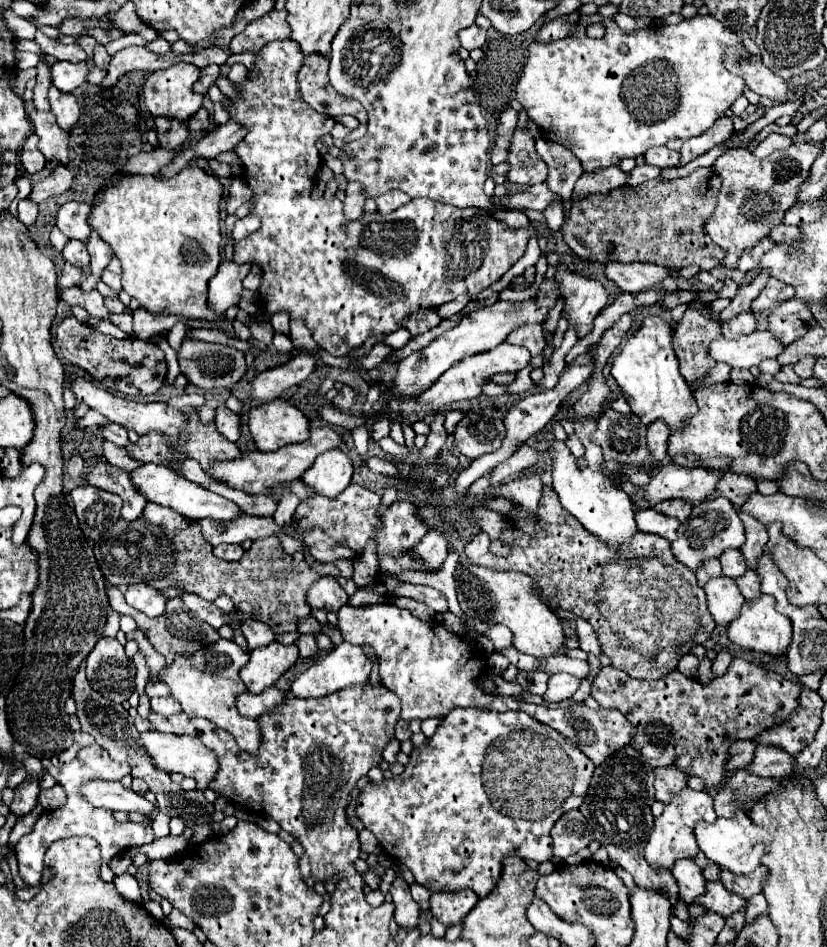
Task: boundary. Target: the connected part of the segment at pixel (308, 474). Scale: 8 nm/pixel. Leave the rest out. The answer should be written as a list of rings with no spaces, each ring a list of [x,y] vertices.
[[[332,449],[316,457],[314,465],[304,471],[302,481],[316,493],[334,499],[350,485],[352,471],[352,459],[344,451]]]

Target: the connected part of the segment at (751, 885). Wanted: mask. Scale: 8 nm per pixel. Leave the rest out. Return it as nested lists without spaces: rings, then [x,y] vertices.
[[[760,865],[760,867],[756,867],[756,869],[754,869],[752,873],[748,873],[748,875],[734,875],[732,871],[722,869],[722,871],[720,871],[720,879],[724,881],[724,885],[726,885],[732,893],[748,899],[748,897],[752,897],[752,895],[756,895],[756,893],[762,891],[762,881],[768,879],[768,869],[766,869],[764,865]]]

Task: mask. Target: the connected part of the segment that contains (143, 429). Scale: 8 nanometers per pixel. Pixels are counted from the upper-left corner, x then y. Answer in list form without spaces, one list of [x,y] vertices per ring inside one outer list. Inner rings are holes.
[[[74,377],[72,379],[72,391],[76,395],[76,399],[80,403],[86,403],[88,407],[100,411],[104,417],[108,417],[112,423],[118,423],[126,429],[136,431],[138,435],[146,435],[150,431],[160,431],[164,433],[164,437],[170,441],[172,451],[174,453],[184,453],[190,459],[198,461],[202,467],[208,467],[208,461],[216,461],[216,459],[228,459],[228,457],[238,457],[240,449],[236,447],[236,443],[228,441],[226,437],[222,437],[218,431],[214,421],[203,424],[199,418],[199,410],[192,408],[188,413],[180,413],[170,409],[166,403],[138,403],[138,401],[126,401],[122,397],[112,395],[110,391],[92,385],[92,381],[82,379],[82,377]],[[180,437],[186,437],[186,443],[180,441]]]

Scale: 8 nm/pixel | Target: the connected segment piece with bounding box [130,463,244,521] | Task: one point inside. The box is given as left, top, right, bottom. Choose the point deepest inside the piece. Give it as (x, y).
(157, 483)

